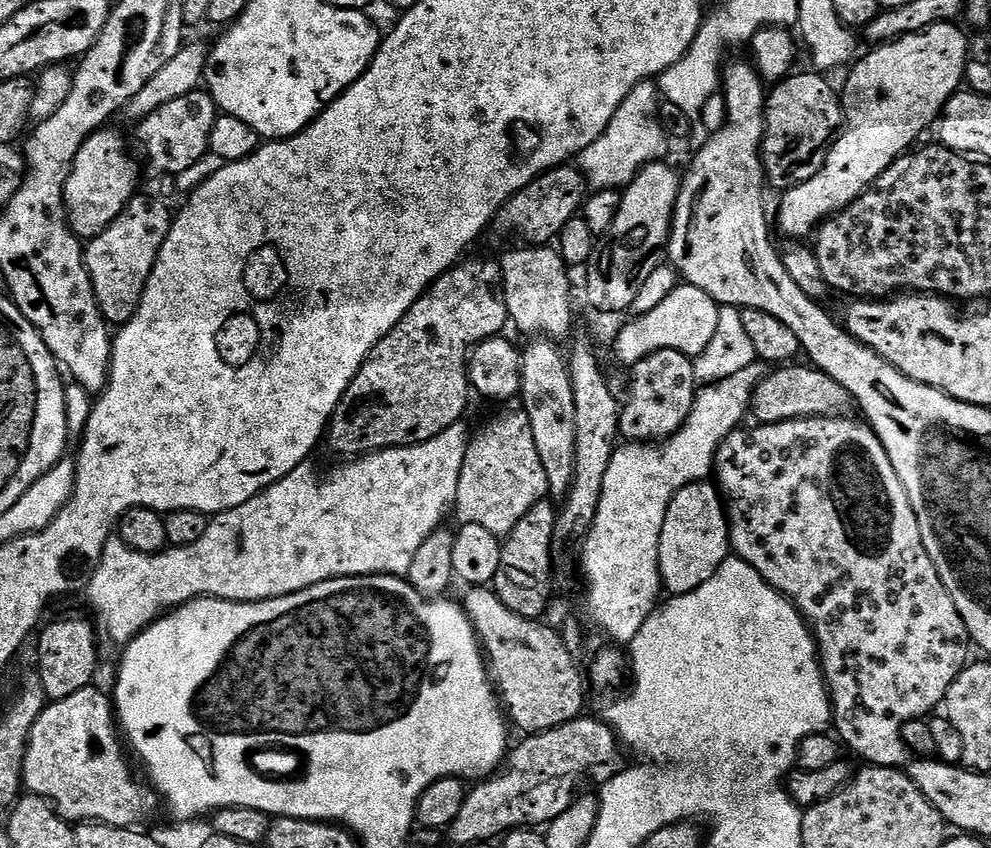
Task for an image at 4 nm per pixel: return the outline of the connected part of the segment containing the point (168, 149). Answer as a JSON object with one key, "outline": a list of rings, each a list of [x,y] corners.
{"outline":[[[197,90],[190,94],[182,94],[182,98],[174,98],[174,102],[166,102],[166,106],[158,106],[154,114],[139,121],[135,125],[136,136],[148,155],[148,164],[156,172],[165,172],[169,178],[182,174],[182,170],[190,170],[198,158],[209,155],[210,136],[218,115],[218,104],[215,99]]]}

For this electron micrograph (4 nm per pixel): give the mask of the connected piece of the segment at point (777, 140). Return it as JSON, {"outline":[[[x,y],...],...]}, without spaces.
{"outline":[[[816,70],[812,72],[800,72],[789,74],[779,83],[776,88],[767,93],[766,107],[764,110],[764,143],[762,145],[762,159],[766,180],[779,190],[787,190],[814,178],[818,170],[826,162],[828,152],[835,144],[837,136],[840,135],[844,126],[844,106],[841,97],[832,89],[828,80],[823,80],[821,73]]]}

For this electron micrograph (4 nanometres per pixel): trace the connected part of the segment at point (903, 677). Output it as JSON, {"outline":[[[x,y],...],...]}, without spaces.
{"outline":[[[847,415],[808,416],[805,420],[787,420],[777,424],[757,423],[756,428],[741,427],[720,443],[720,448],[716,452],[714,476],[719,487],[726,493],[726,511],[730,517],[731,528],[730,540],[734,545],[735,555],[748,564],[753,564],[763,574],[765,580],[773,588],[784,593],[814,625],[818,656],[833,698],[834,728],[837,728],[835,731],[839,739],[847,747],[849,744],[869,765],[903,769],[904,763],[910,760],[908,746],[904,740],[905,726],[911,720],[927,717],[929,715],[927,712],[932,712],[939,704],[941,707],[945,703],[950,686],[956,681],[960,671],[970,663],[968,644],[971,645],[973,639],[965,613],[960,613],[951,590],[944,585],[944,580],[940,577],[939,566],[932,561],[932,556],[924,545],[925,529],[922,527],[921,513],[912,497],[908,495],[902,478],[898,478],[886,446],[882,446],[878,434],[867,423],[859,419],[858,421],[848,419]]]}

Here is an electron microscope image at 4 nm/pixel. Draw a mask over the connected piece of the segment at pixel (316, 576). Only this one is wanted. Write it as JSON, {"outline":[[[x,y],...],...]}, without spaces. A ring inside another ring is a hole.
{"outline":[[[461,422],[442,430],[434,438],[430,438],[421,444],[411,444],[405,448],[381,448],[379,452],[369,452],[366,456],[353,459],[351,462],[344,462],[341,468],[332,468],[323,476],[316,468],[311,468],[311,463],[305,462],[299,464],[286,478],[274,482],[264,492],[260,492],[250,502],[242,502],[242,506],[232,508],[228,512],[221,512],[211,517],[206,534],[198,538],[198,542],[193,544],[181,544],[179,546],[169,547],[162,552],[139,552],[134,550],[119,538],[109,538],[102,552],[100,565],[92,573],[91,580],[86,585],[88,600],[92,603],[94,611],[100,615],[99,623],[102,625],[102,632],[109,636],[114,643],[119,646],[127,646],[138,633],[145,628],[155,624],[161,616],[177,609],[182,604],[188,604],[192,600],[198,600],[205,596],[213,596],[216,600],[273,600],[289,596],[295,592],[306,590],[315,584],[321,584],[327,580],[337,580],[343,576],[359,578],[359,576],[369,576],[375,578],[378,576],[398,576],[407,577],[410,566],[414,562],[414,556],[418,550],[422,550],[422,542],[430,538],[437,528],[441,527],[444,512],[451,513],[456,503],[458,494],[459,479],[462,478],[463,463],[466,462],[466,452],[470,439],[467,423]]]}

